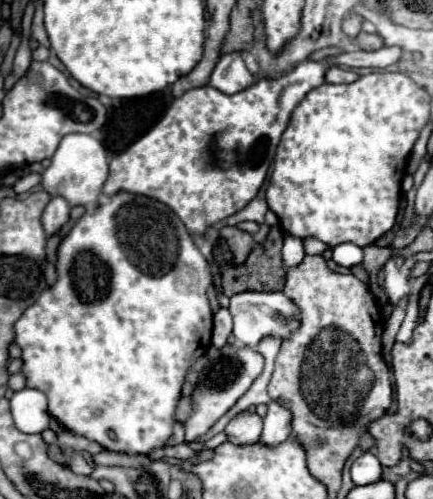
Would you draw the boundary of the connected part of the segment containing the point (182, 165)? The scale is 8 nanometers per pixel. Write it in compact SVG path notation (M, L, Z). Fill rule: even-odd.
M381 48L375 52L347 52L337 58L329 58L323 62L311 62L305 60L299 64L293 72L287 76L281 76L279 80L259 80L257 84L251 84L249 88L237 92L237 94L223 94L215 90L213 86L201 86L191 88L183 96L175 98L165 116L135 144L131 144L123 154L115 156L109 162L109 178L103 184L103 194L113 196L119 190L127 190L133 194L143 194L149 198L155 198L163 204L167 204L189 228L191 234L203 234L207 226L213 226L215 222L231 216L233 212L241 210L247 202L251 202L259 188L265 182L269 164L273 162L275 150L279 146L279 140L289 124L289 118L293 110L297 108L299 100L307 96L309 90L315 86L321 86L325 80L325 70L333 64L345 64L349 68L369 66L369 68L385 68L393 64L399 58L397 48Z

